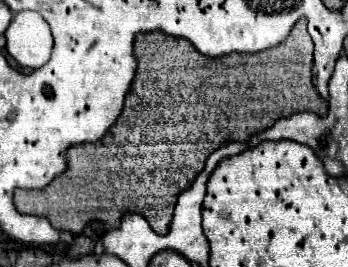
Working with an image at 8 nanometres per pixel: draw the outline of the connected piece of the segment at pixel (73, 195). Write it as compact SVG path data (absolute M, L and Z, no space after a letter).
M304 18L296 22L288 38L276 48L258 54L234 52L222 58L204 56L186 38L174 38L158 30L138 34L134 44L138 70L118 122L108 130L102 142L72 146L66 154L68 170L56 176L48 188L16 190L16 210L22 214L44 216L56 230L72 234L82 234L82 230L94 220L118 228L122 216L134 212L142 214L158 234L166 234L178 194L190 188L214 150L232 140L246 142L252 134L258 134L270 128L276 120L288 118L296 112L314 112L318 116L328 112L326 102L320 98L312 82L312 46Z

